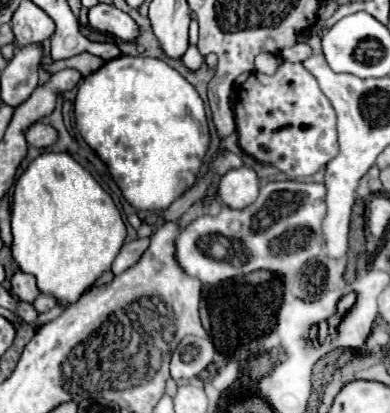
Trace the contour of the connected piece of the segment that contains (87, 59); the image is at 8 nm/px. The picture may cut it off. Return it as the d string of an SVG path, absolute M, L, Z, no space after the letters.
M80 53L80 55L74 55L70 59L62 59L62 61L52 61L52 63L46 63L44 67L50 71L50 73L56 73L56 71L62 71L62 69L76 69L80 71L84 77L94 73L96 69L102 67L102 59L92 55L92 53Z

